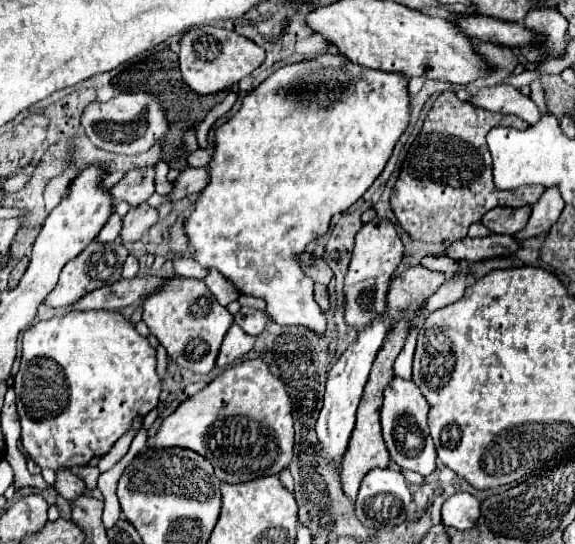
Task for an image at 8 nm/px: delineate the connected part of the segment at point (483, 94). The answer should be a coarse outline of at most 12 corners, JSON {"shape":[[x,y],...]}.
{"shape":[[513,85],[483,87],[467,103],[487,111],[541,119]]}

